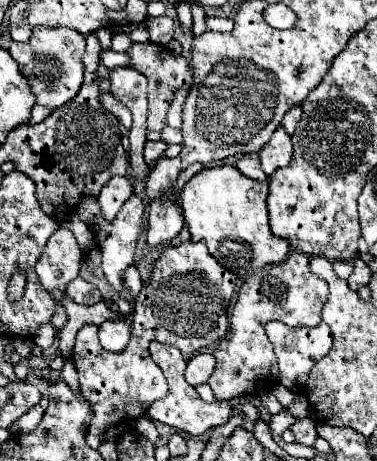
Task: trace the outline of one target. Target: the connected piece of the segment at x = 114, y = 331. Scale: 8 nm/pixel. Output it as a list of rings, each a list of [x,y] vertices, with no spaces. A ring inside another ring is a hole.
[[[104,321],[100,325],[100,345],[108,351],[124,351],[130,343],[130,327],[124,321]]]

